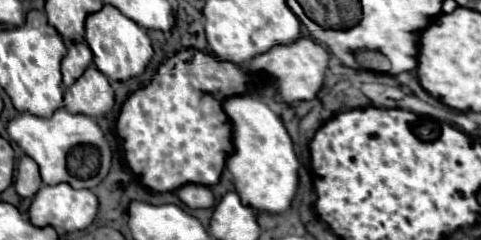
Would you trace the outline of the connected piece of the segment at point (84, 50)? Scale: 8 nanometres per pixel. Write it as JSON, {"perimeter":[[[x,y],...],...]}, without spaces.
{"perimeter":[[[72,43],[62,59],[62,85],[68,89],[92,63],[92,51],[86,43]]]}

